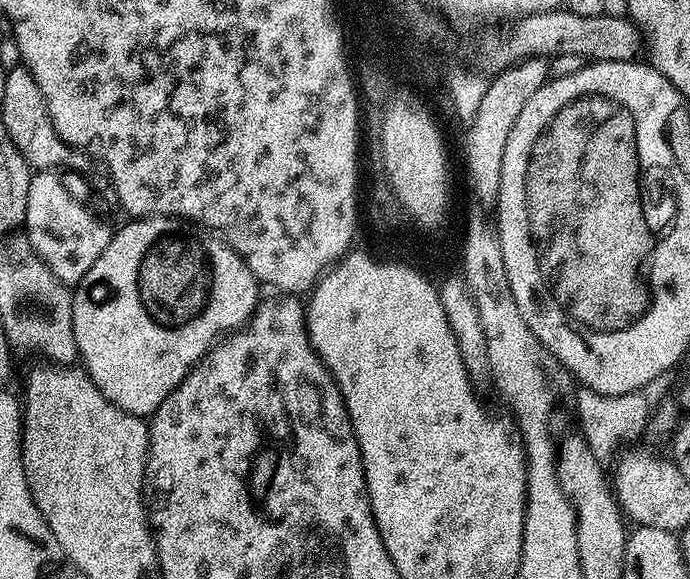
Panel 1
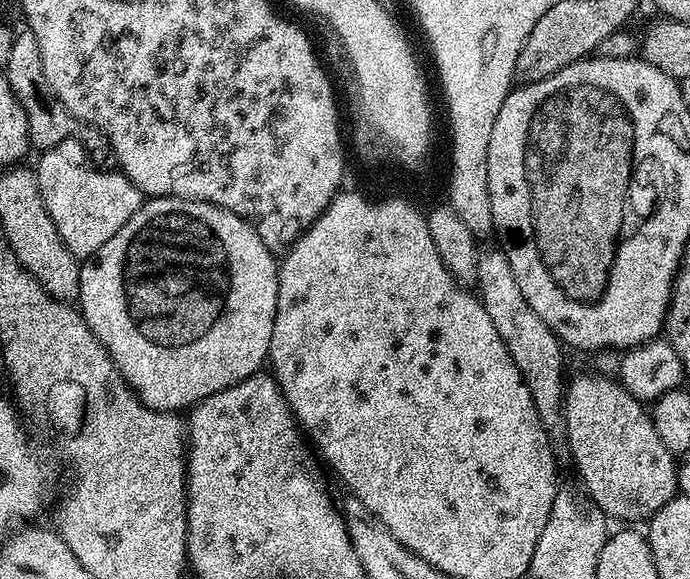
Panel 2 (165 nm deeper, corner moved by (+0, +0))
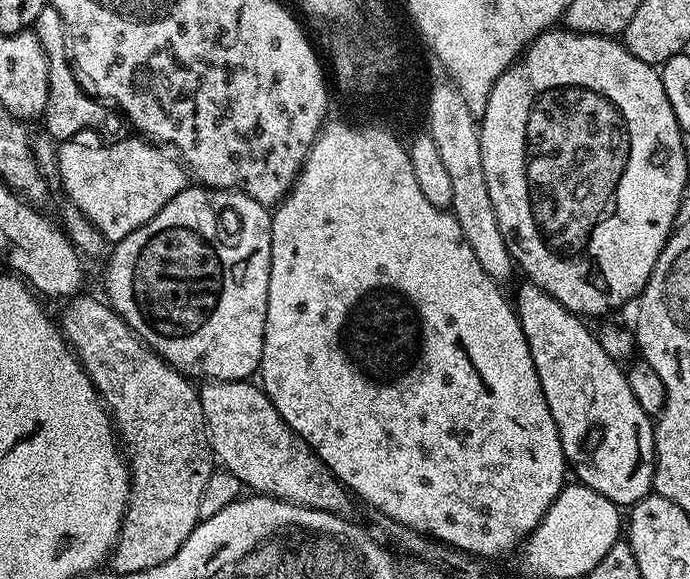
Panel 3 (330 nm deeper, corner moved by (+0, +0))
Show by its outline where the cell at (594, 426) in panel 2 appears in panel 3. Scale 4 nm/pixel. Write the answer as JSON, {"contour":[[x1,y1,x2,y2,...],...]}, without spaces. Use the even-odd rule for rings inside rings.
{"contour":[[524,282,514,296,516,316,520,319,522,334,530,346,530,358,534,358,534,370,542,382,542,394,546,394,546,406,554,414,554,426,558,426,558,438,562,442,564,459,575,479,581,484,598,490,602,498,610,498,618,506,631,506,653,491,652,479,656,469,653,417,638,406,634,390,630,390,625,369,596,340,596,332,588,329,575,312,568,312,558,298,546,294,537,284]]}

